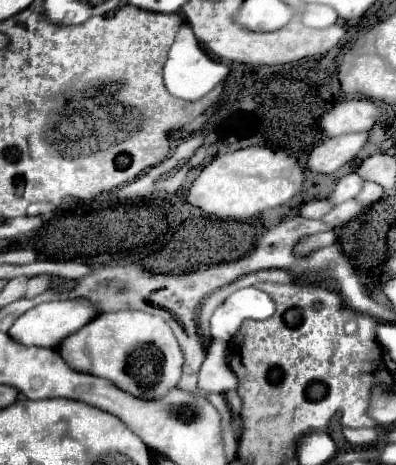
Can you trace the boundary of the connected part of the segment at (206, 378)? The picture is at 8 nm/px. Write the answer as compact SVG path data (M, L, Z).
M212 341L200 367L198 387L206 393L226 393L236 389L236 375L228 365L228 349L224 341Z

